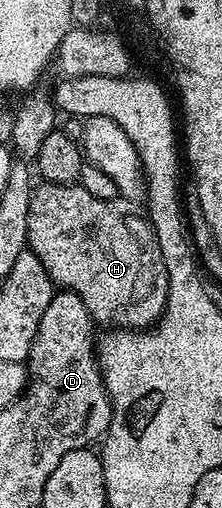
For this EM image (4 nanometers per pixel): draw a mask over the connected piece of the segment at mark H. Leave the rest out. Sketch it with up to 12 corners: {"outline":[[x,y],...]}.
{"outline":[[42,184],[27,247],[95,323],[150,328],[168,300],[137,201]]}

